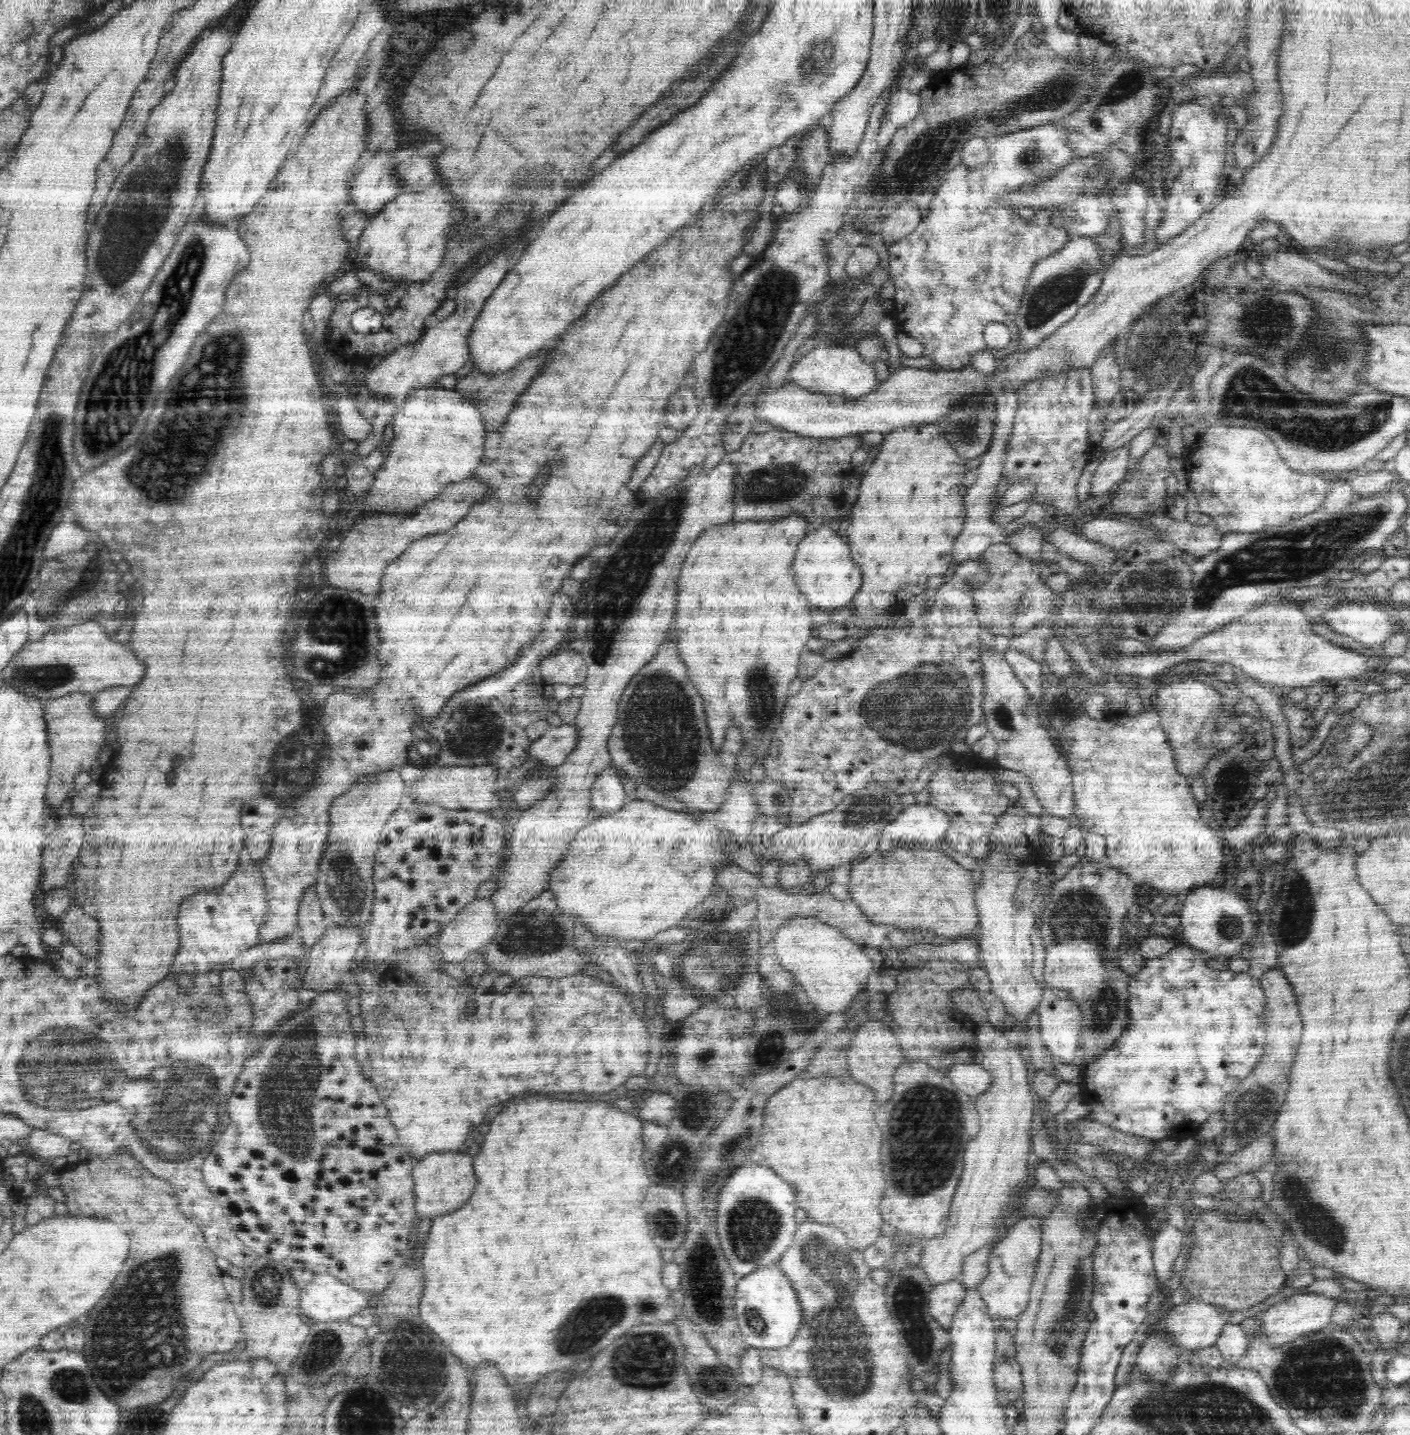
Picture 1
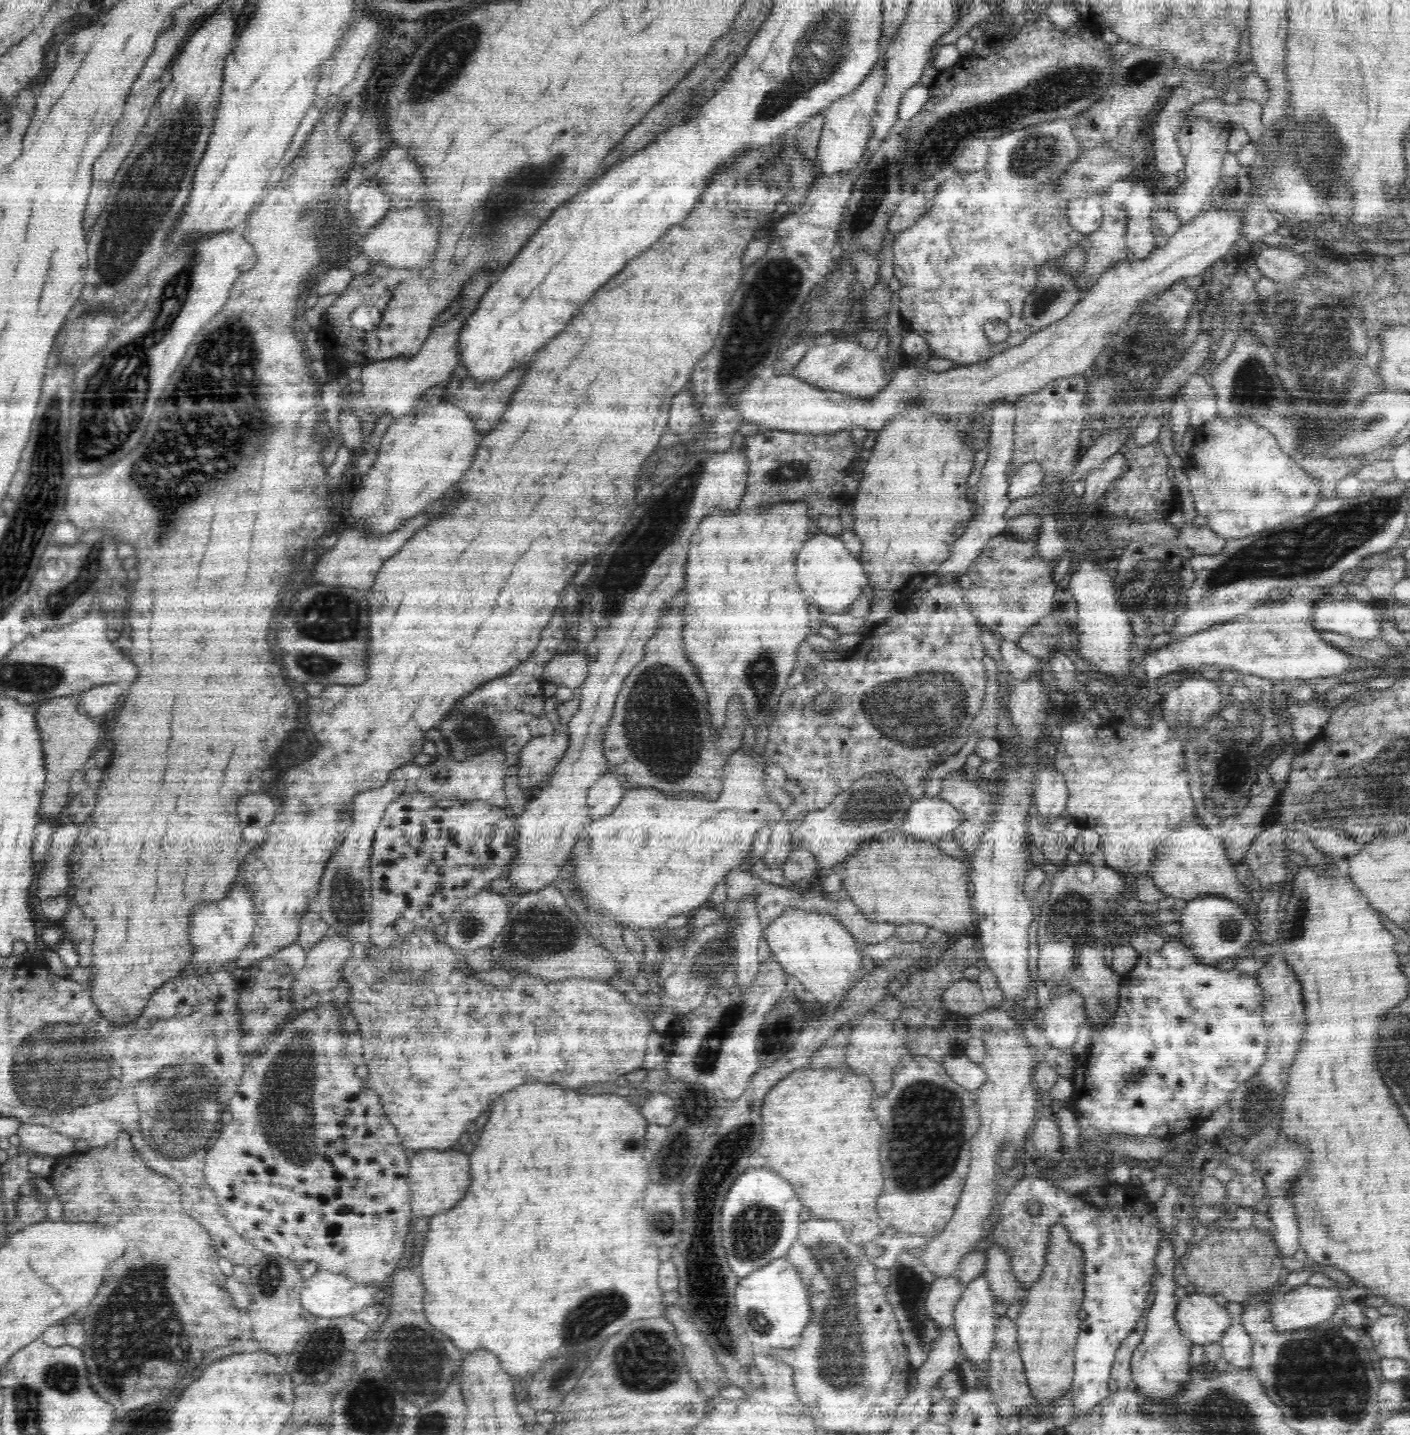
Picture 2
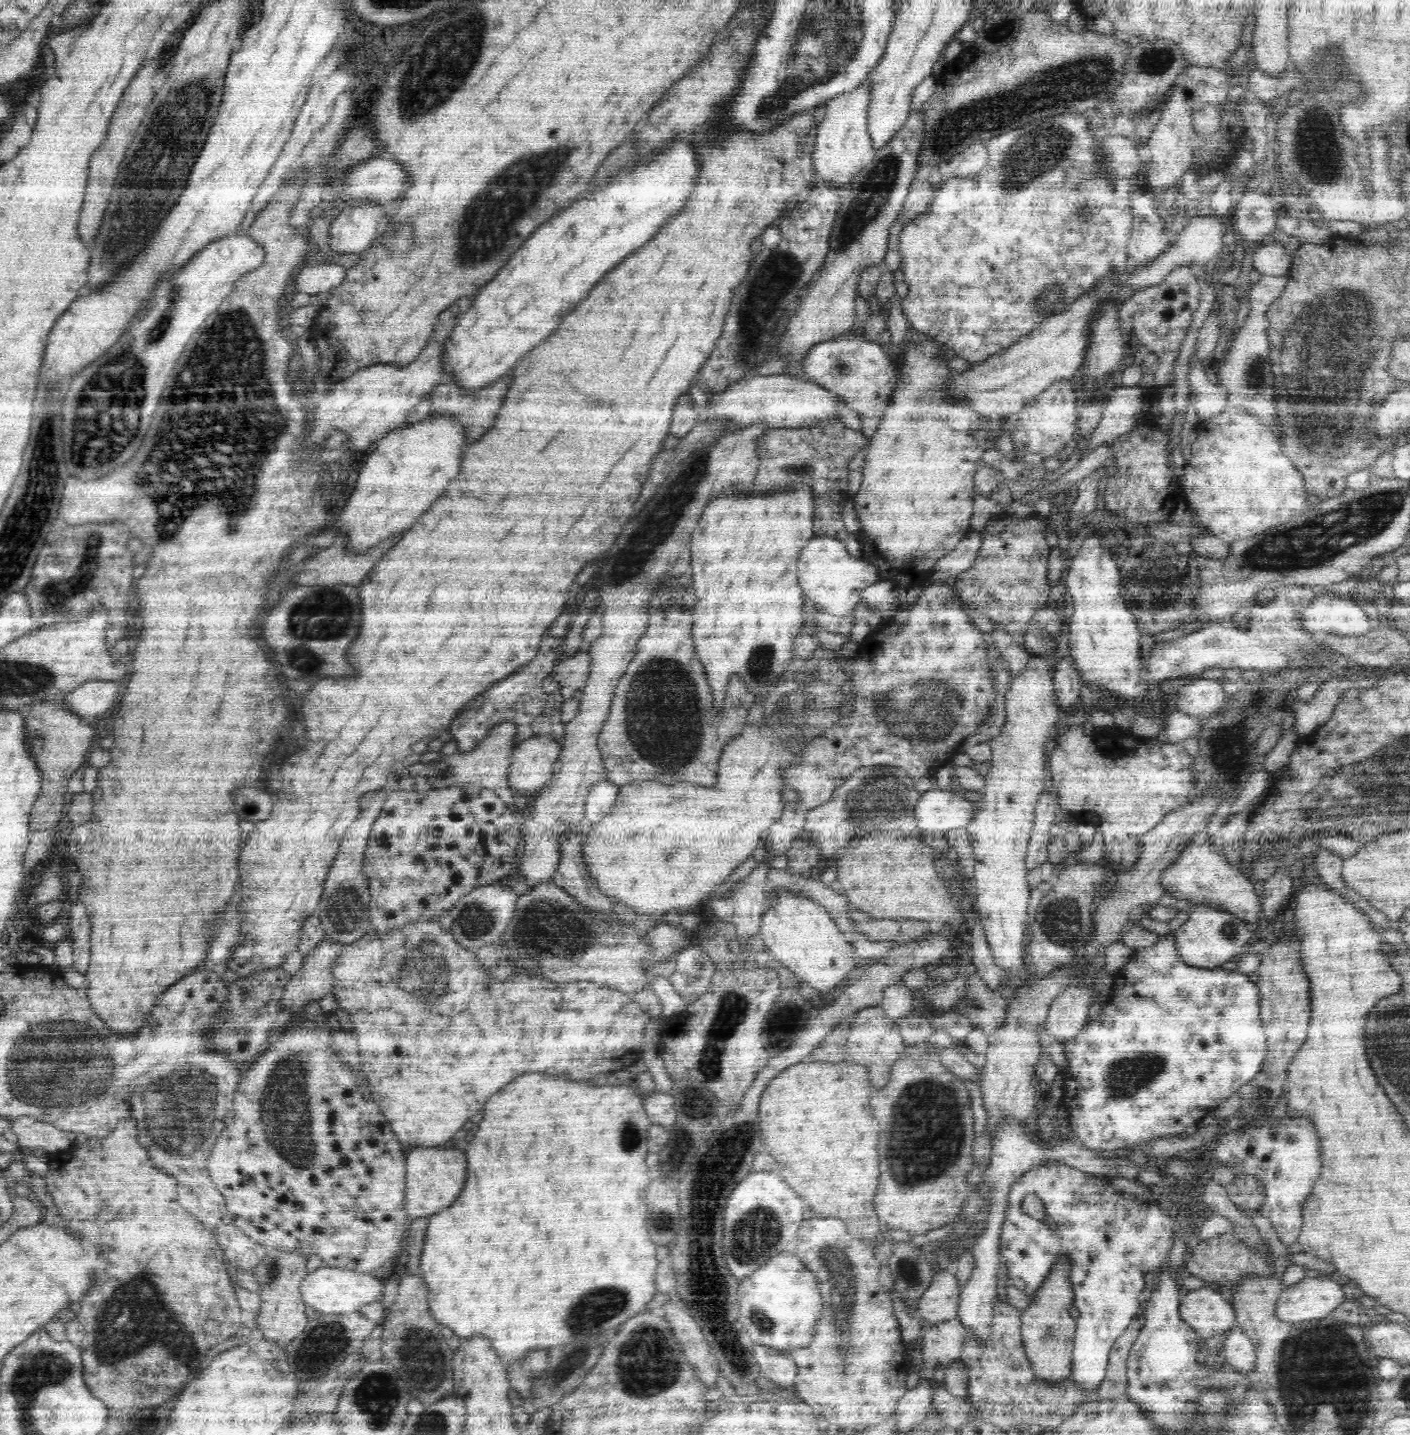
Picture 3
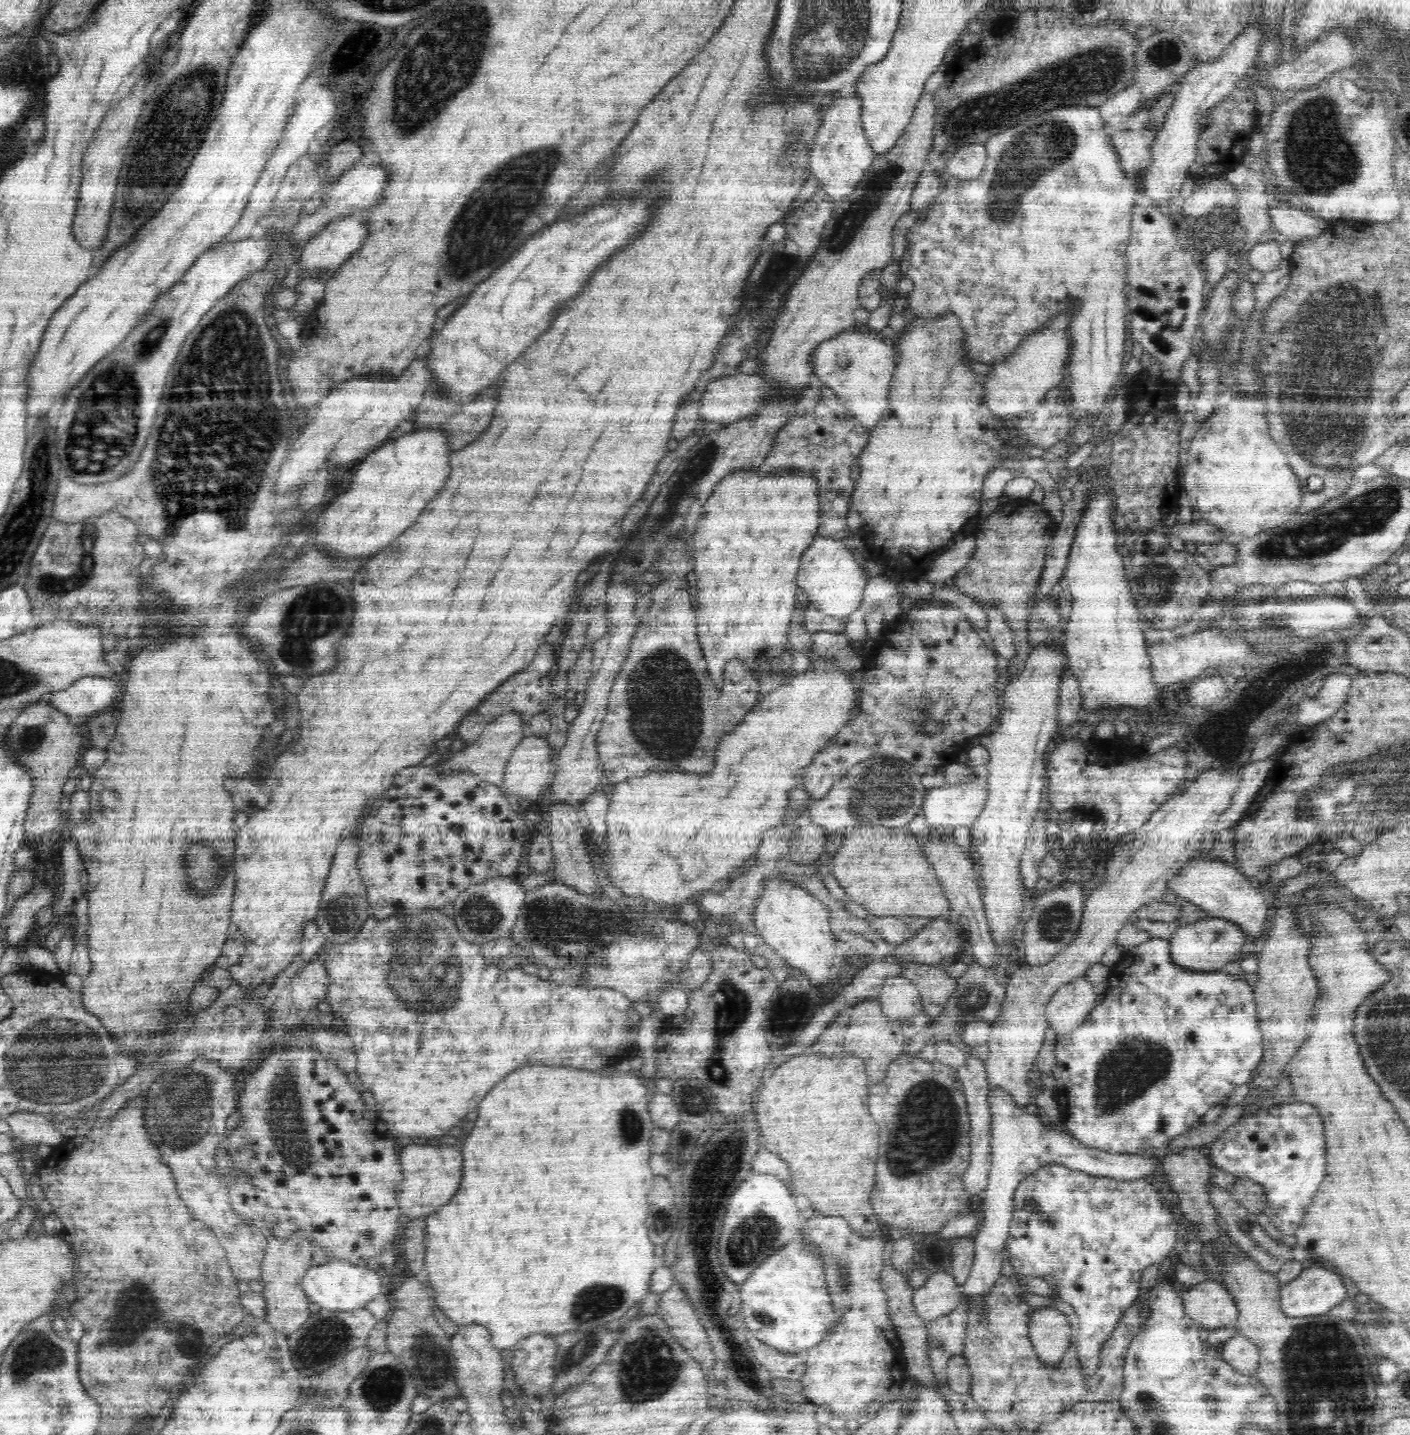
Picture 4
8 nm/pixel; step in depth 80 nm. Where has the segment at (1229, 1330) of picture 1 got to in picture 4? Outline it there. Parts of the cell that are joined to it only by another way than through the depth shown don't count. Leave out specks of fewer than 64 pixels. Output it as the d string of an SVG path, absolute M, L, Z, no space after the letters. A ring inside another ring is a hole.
M1238 1334L1230 1338L1224 1344L1218 1346L1222 1353L1223 1360L1241 1374L1254 1375L1260 1362L1259 1349L1245 1338L1245 1335Z

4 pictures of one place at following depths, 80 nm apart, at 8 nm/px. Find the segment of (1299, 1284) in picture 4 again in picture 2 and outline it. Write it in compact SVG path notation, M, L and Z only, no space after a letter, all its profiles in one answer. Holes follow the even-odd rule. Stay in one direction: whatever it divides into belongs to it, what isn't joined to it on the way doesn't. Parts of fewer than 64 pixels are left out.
M1302 1284L1272 1302L1271 1322L1278 1332L1302 1332L1308 1326L1329 1320L1343 1302L1339 1287L1330 1289Z

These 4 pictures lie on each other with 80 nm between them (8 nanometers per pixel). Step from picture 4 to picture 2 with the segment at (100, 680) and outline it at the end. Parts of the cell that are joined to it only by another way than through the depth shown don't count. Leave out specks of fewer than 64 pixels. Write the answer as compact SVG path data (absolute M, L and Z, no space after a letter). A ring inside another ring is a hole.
M112 683L98 684L76 695L80 699L81 712L96 718L96 716L106 714L108 710L117 708L124 692L118 684Z

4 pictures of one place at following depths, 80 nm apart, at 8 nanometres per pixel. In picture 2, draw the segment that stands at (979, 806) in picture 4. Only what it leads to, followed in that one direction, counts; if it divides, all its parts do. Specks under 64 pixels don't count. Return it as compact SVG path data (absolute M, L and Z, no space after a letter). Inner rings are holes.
M934 797L916 799L896 827L909 837L937 845L942 836L952 832L961 821L961 814L949 802Z

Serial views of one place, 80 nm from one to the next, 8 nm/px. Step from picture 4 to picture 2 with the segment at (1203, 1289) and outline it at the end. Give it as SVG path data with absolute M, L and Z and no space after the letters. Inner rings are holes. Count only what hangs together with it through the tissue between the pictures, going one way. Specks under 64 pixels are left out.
M1193 1292L1179 1301L1175 1312L1180 1330L1200 1347L1219 1342L1226 1329L1237 1323L1233 1317L1220 1299Z

